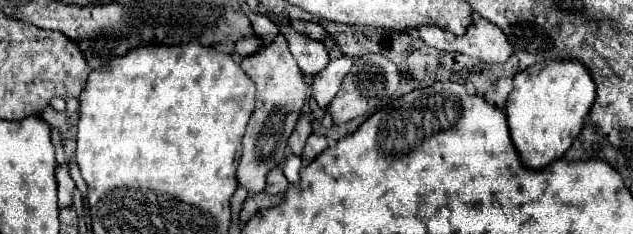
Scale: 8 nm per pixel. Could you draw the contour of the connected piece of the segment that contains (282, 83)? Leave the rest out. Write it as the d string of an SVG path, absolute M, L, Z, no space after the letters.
M276 35L276 39L260 51L256 51L250 57L242 59L242 69L250 75L250 79L256 83L256 109L248 121L246 135L242 139L244 153L240 157L236 175L238 183L246 187L250 193L264 191L266 175L272 167L276 167L286 151L286 141L290 133L294 131L296 121L300 119L300 111L304 107L304 101L308 99L308 83L296 65L292 53L288 51L288 43L282 35Z

